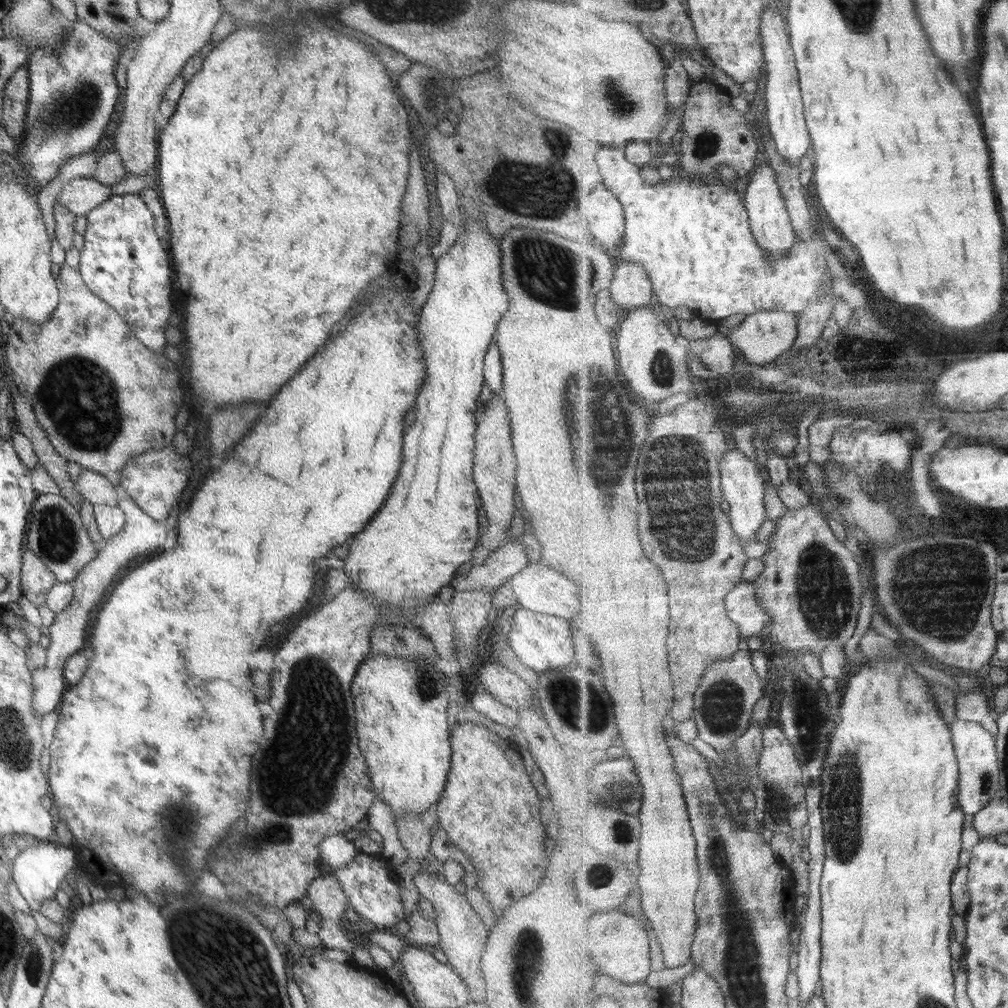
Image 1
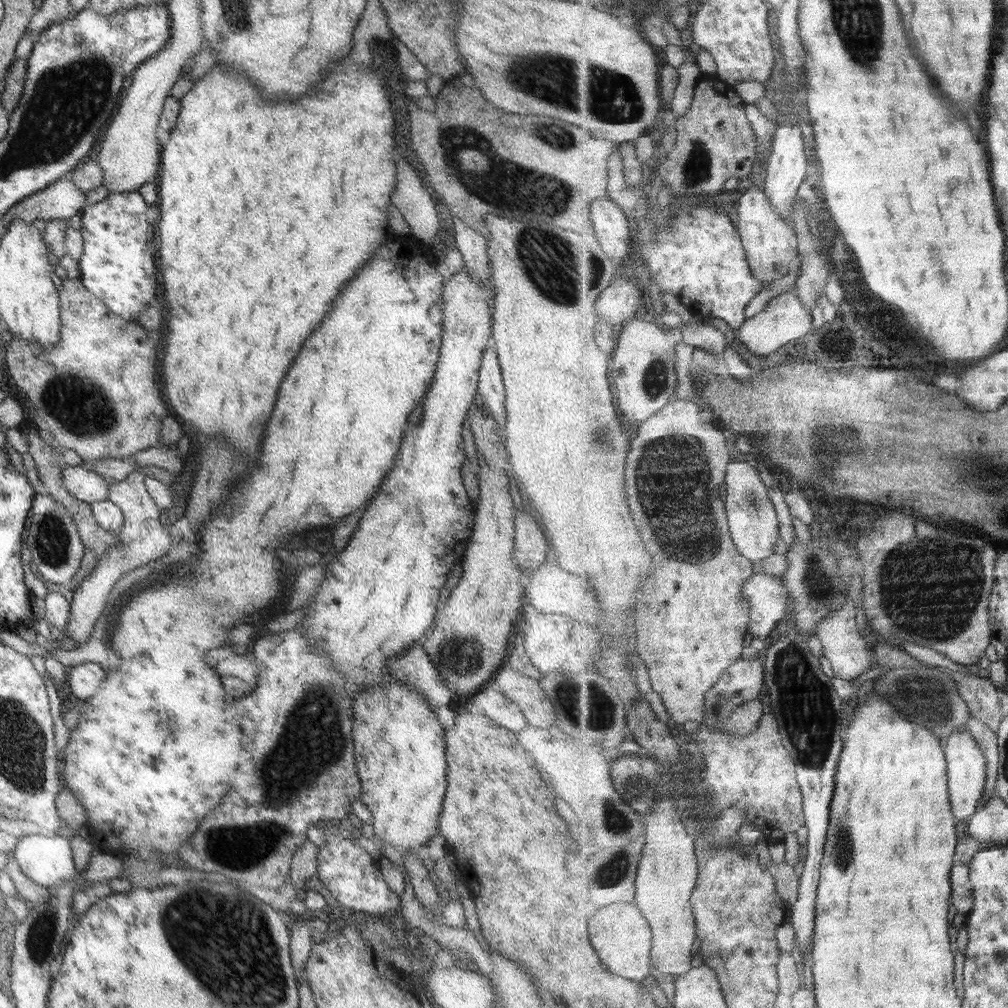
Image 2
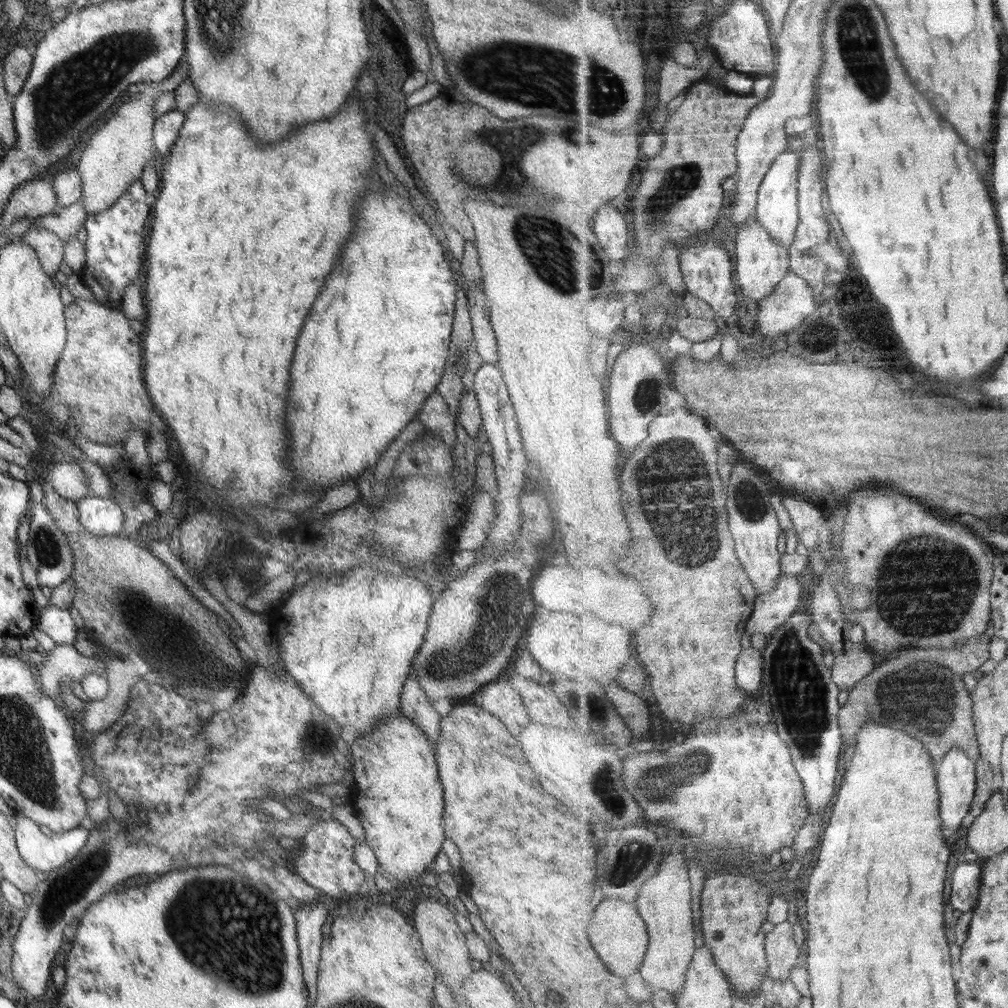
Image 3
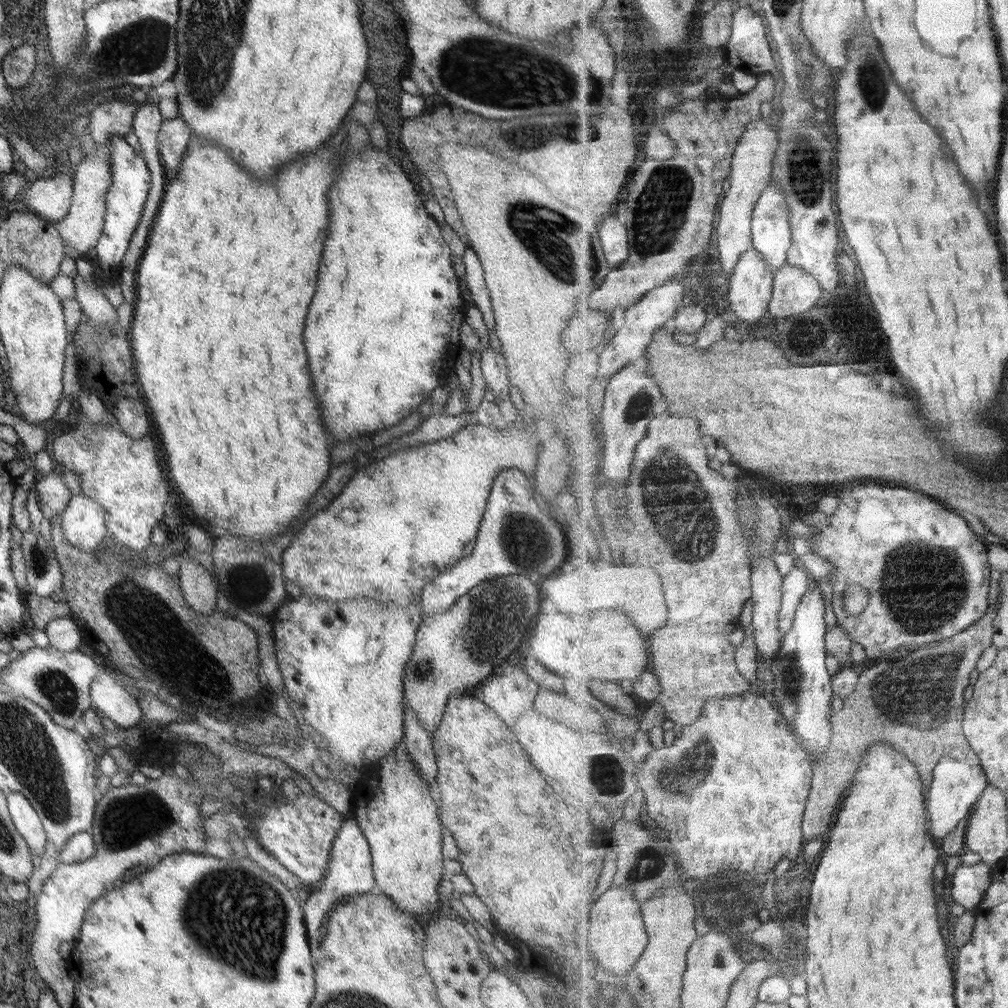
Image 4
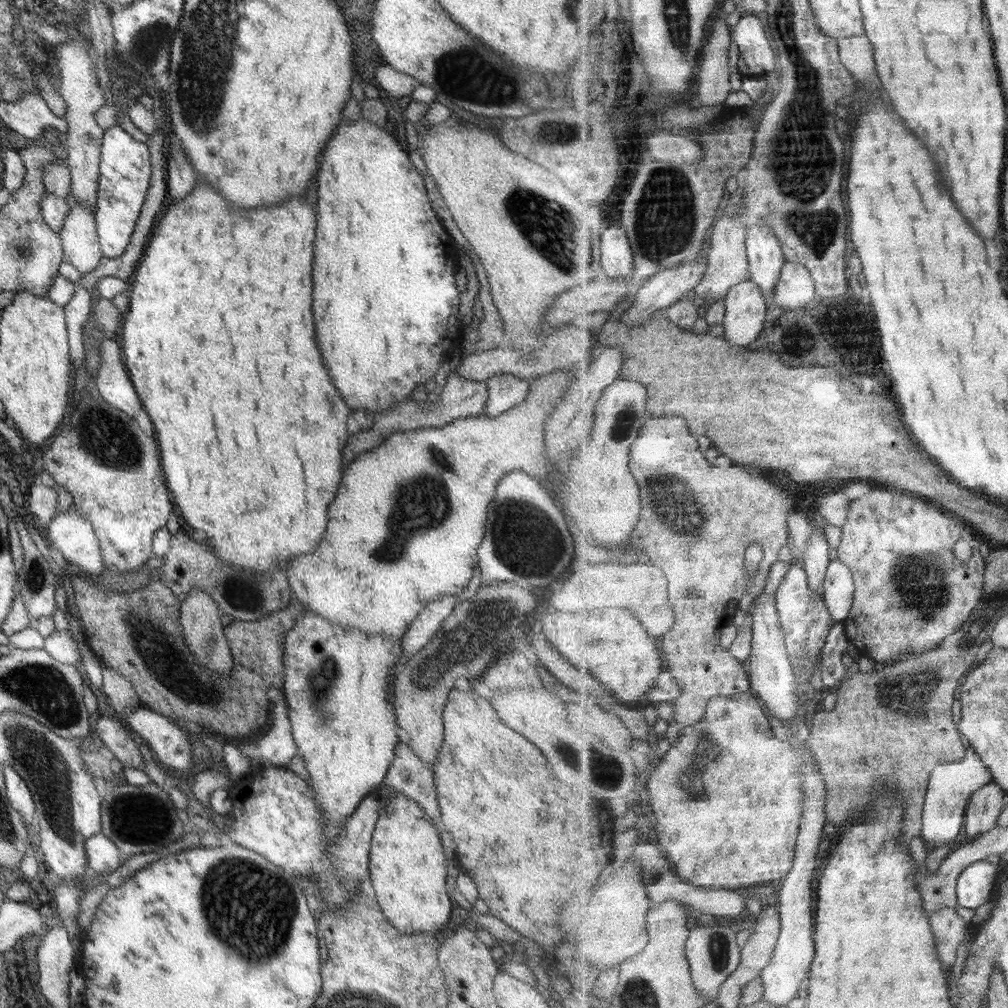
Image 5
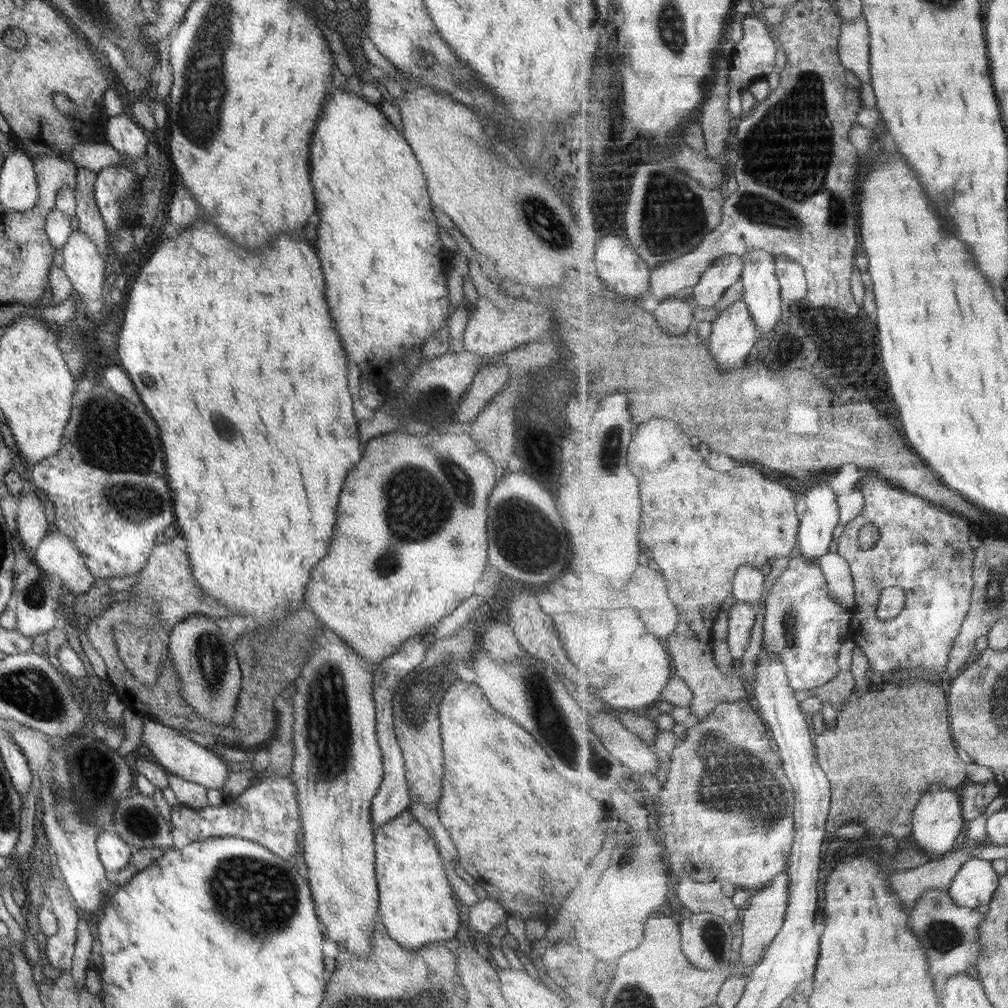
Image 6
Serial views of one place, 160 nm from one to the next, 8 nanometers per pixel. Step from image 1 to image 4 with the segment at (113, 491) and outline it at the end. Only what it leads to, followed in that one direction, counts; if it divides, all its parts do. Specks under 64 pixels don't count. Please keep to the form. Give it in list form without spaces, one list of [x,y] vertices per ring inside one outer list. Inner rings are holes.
[[[59,473],[43,475],[33,486],[38,504],[45,503],[54,512],[61,512],[72,497]]]

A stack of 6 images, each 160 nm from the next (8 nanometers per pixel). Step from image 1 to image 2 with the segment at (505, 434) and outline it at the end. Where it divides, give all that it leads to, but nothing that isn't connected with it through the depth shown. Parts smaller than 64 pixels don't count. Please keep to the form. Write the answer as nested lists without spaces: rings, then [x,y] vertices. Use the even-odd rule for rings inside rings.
[[[486,415],[483,424],[471,424],[471,432],[476,448],[476,480],[480,493],[471,536],[459,561],[463,573],[457,586],[437,609],[433,632],[422,644],[446,685],[453,694],[460,696],[476,692],[499,666],[503,666],[513,633],[511,628],[517,622],[517,610],[524,600],[524,592],[519,588],[525,580],[525,575],[511,558],[515,527],[513,503],[508,492],[510,478],[514,476],[509,467],[508,452],[498,433],[498,424]]]

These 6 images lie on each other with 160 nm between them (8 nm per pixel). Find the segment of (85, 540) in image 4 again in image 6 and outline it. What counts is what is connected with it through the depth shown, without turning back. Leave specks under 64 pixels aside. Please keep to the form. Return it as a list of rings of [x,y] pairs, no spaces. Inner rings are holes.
[[[59,529],[45,535],[30,552],[32,561],[45,576],[55,576],[69,593],[83,597],[85,590],[95,582],[87,572],[83,557],[73,541]]]

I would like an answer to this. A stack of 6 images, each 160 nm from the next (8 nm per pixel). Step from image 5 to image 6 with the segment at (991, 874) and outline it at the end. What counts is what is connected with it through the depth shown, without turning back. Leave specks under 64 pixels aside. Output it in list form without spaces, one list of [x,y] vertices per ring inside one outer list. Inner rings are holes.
[[[973,857],[960,868],[949,890],[952,899],[963,908],[991,904],[1000,886],[1000,876],[990,860]]]

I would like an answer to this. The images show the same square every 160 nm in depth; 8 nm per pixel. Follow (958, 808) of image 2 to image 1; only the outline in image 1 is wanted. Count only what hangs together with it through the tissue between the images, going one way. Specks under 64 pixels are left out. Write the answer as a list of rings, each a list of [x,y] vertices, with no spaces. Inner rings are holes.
[[[957,719],[950,725],[956,755],[960,762],[959,802],[965,814],[976,815],[999,796],[1001,790],[1000,762],[994,737],[989,729],[975,721]]]

